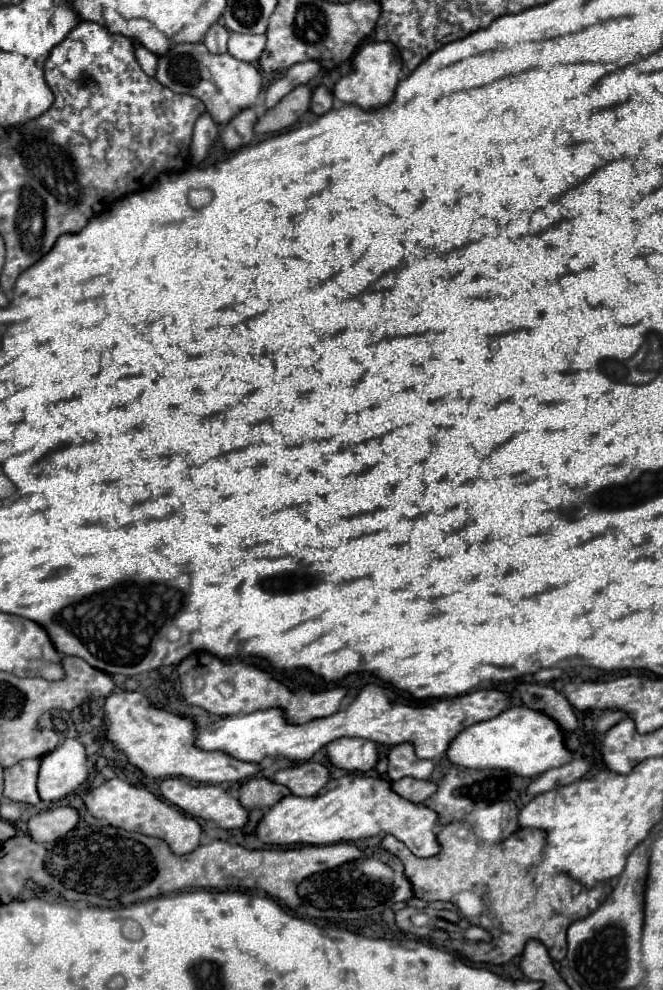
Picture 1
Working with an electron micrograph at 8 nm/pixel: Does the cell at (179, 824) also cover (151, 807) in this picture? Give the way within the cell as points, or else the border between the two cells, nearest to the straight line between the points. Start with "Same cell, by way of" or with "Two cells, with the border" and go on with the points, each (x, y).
Same cell, by way of (166, 812)

